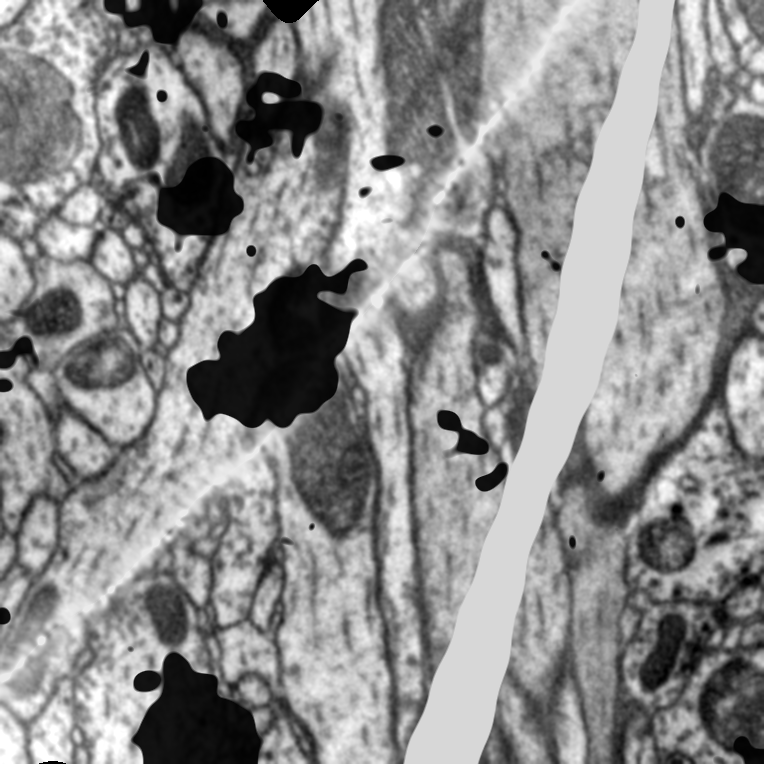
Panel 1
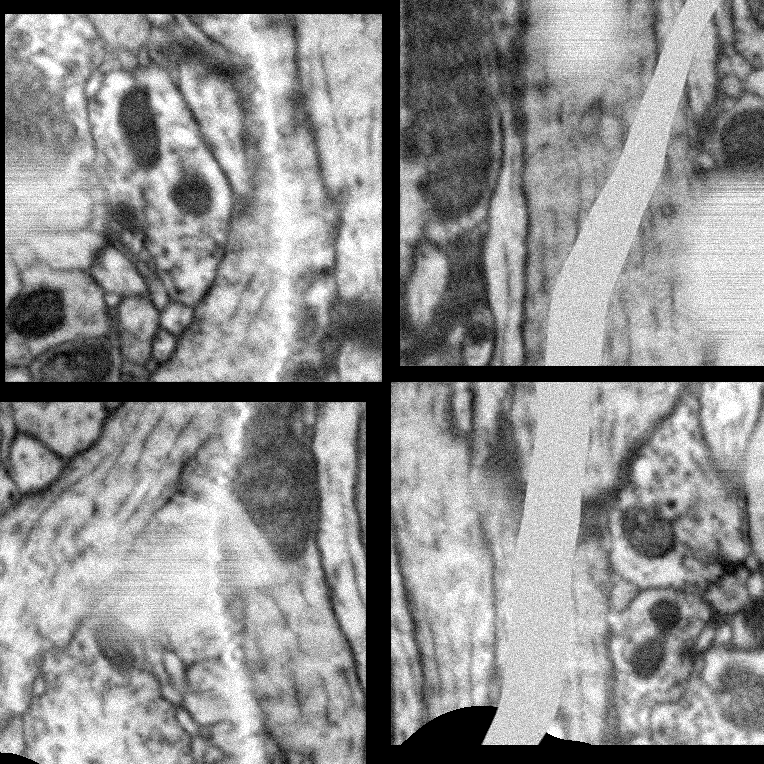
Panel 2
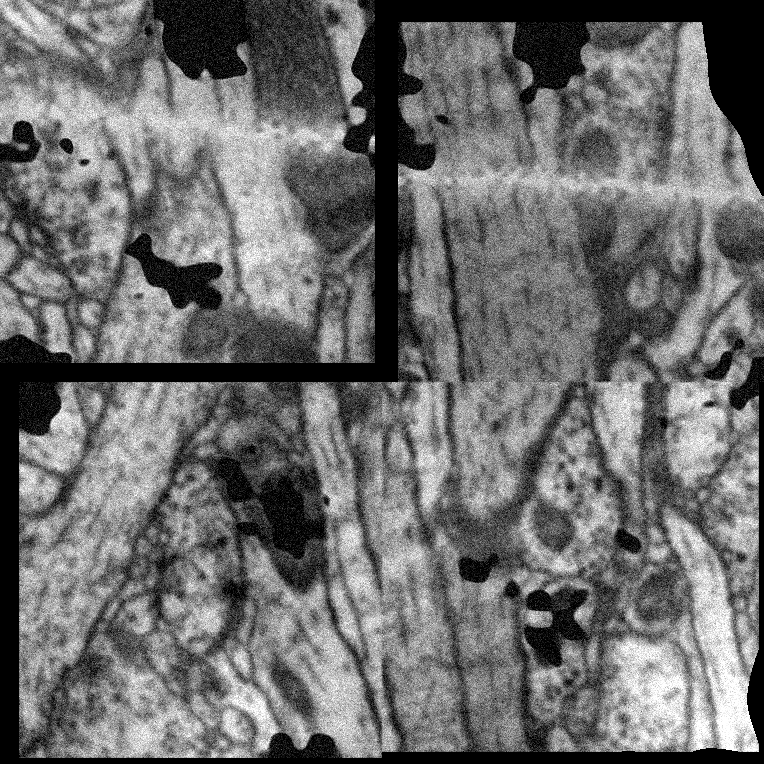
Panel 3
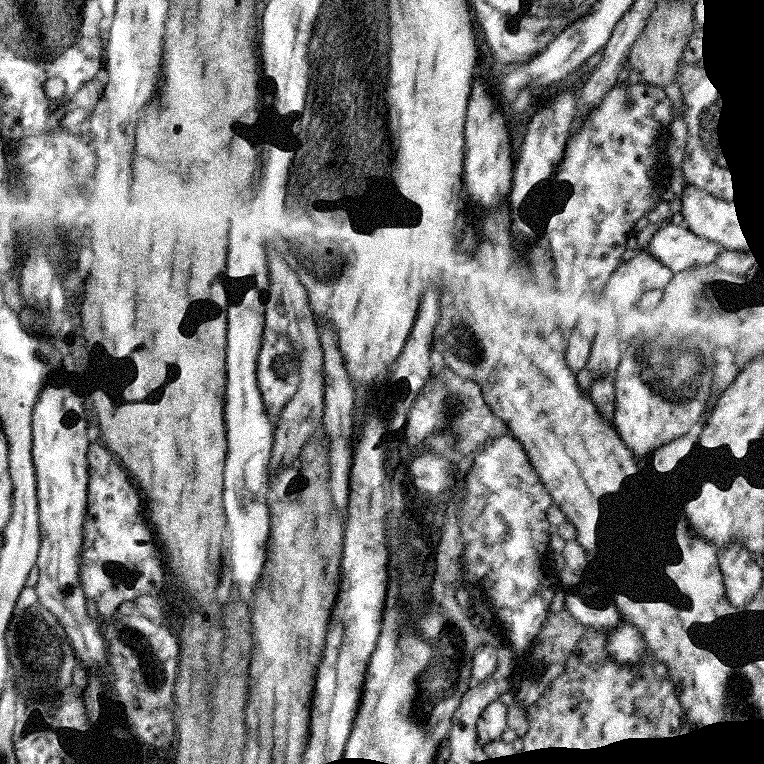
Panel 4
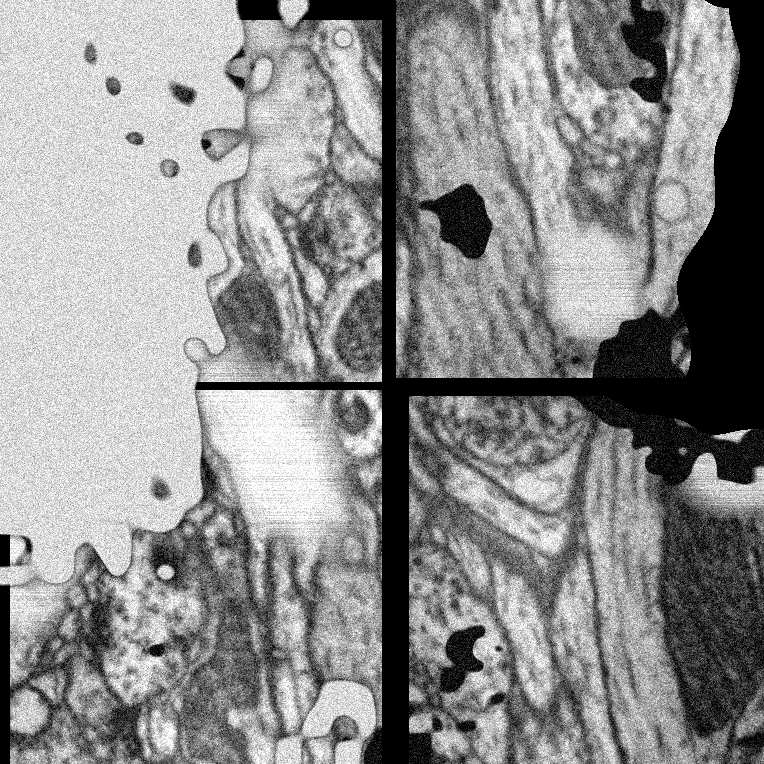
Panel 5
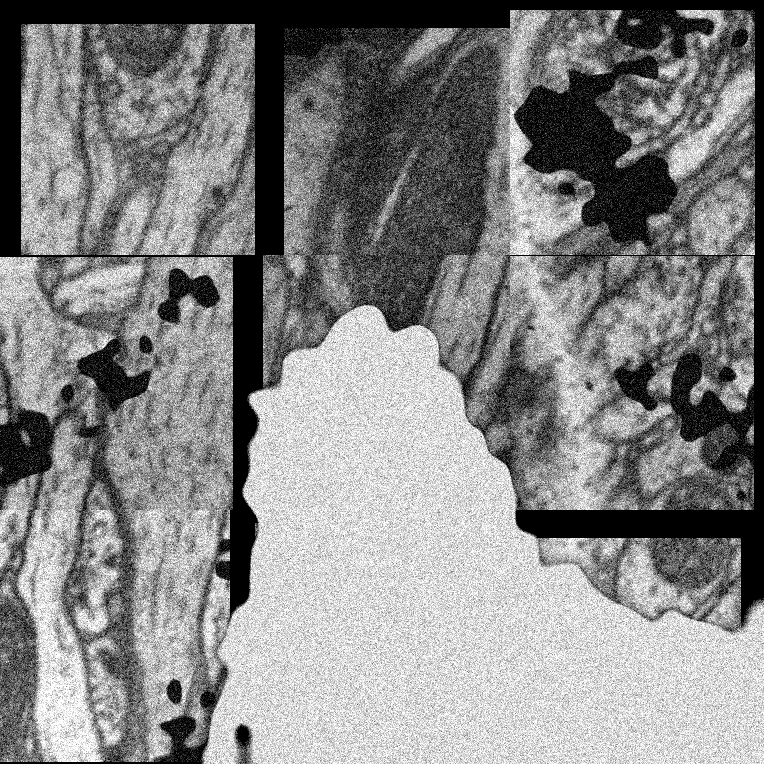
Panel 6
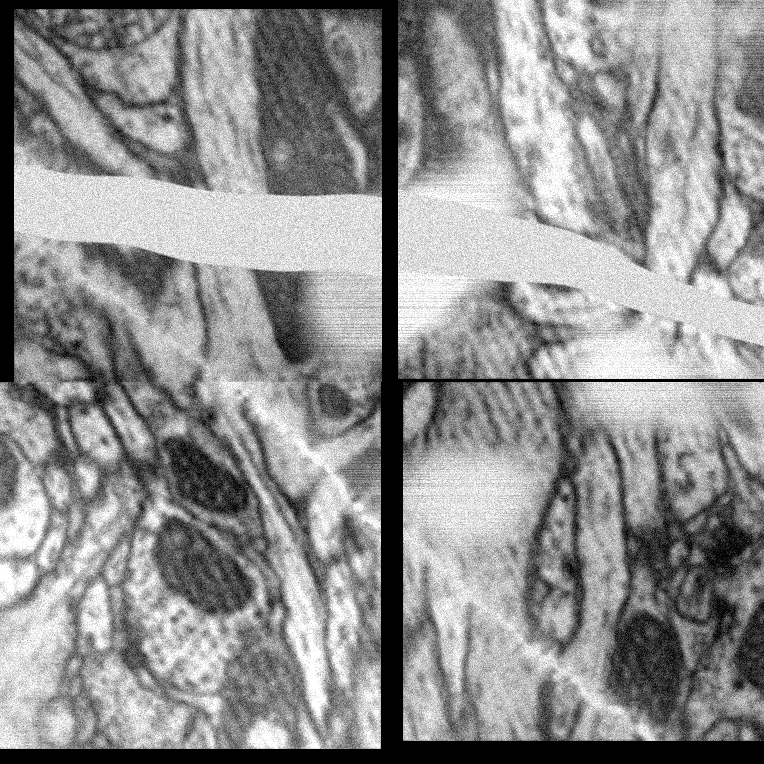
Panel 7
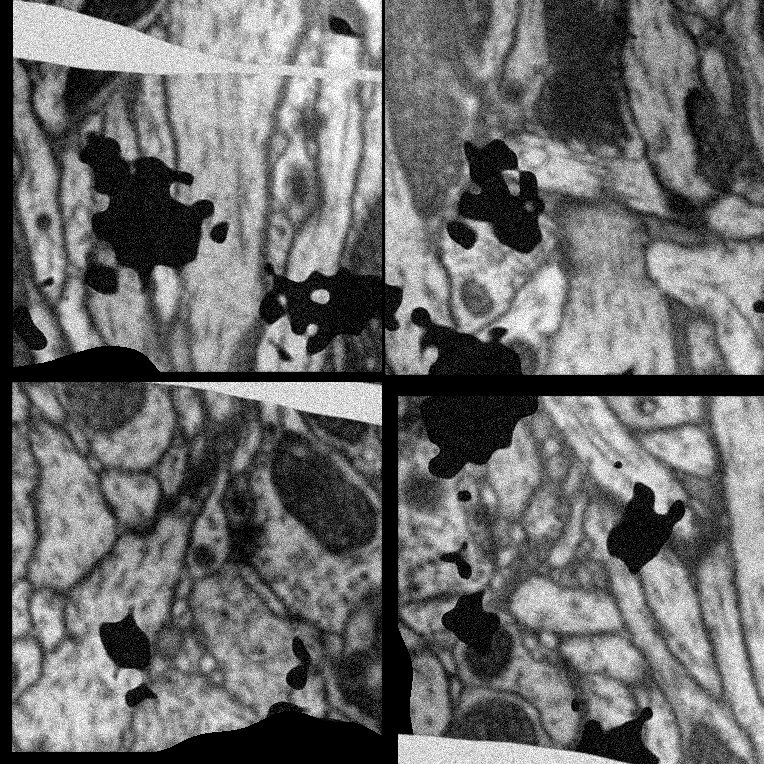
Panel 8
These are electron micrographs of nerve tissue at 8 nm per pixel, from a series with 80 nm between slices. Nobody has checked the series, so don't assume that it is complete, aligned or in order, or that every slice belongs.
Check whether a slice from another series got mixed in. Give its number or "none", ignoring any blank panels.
none

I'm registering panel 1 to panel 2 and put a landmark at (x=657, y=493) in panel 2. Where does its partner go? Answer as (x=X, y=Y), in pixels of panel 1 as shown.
(x=681, y=514)

